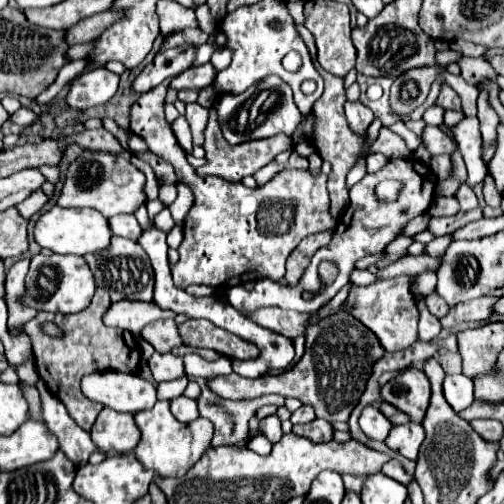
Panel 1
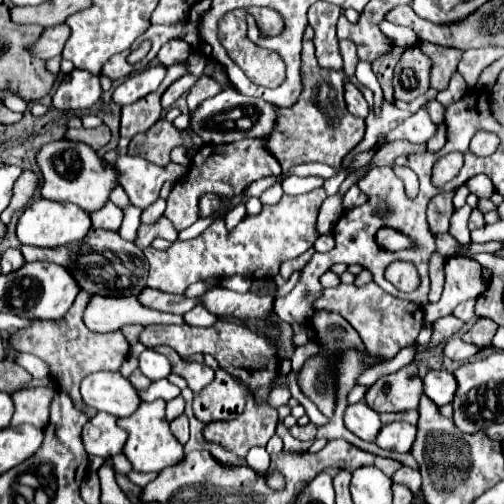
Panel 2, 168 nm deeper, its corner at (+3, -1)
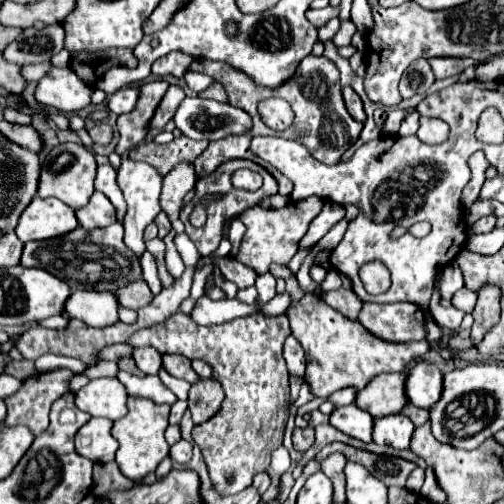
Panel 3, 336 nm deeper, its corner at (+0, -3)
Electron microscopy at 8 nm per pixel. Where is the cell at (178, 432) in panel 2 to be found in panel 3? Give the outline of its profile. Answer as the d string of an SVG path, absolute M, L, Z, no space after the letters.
M179 440L175 446L171 446L169 456L173 458L173 462L187 464L187 462L191 460L191 444L189 444L189 442L185 442L185 440Z

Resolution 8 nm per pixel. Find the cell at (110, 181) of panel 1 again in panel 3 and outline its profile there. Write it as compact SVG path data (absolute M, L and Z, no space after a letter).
M71 142L59 144L47 154L47 158L41 166L37 196L39 198L49 198L49 196L59 198L61 202L69 204L73 210L83 208L89 202L89 196L95 190L93 188L95 170L97 170L97 162L95 162L93 154L87 148L83 148L81 144L71 144Z

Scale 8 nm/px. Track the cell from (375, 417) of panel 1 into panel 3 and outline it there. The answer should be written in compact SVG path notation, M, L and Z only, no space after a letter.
M355 404L335 408L329 416L329 424L351 438L357 438L361 442L371 442L373 418L371 418L371 414L357 408Z

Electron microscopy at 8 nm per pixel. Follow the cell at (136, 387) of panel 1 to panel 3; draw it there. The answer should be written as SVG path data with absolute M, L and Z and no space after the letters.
M95 378L75 392L75 406L91 416L117 420L127 414L127 390L117 378Z

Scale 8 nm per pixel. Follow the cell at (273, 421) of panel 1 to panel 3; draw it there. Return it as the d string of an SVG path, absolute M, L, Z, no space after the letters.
M279 446L273 454L271 454L271 466L267 468L267 474L271 478L271 486L269 490L263 494L263 500L271 500L273 496L277 496L277 486L279 486L279 478L289 470L289 452L285 446Z

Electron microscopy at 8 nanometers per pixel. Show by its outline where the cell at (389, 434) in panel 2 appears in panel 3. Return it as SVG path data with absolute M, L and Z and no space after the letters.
M403 414L383 416L383 418L377 418L373 424L373 442L387 444L397 450L405 450L409 448L413 430L415 430L413 422Z

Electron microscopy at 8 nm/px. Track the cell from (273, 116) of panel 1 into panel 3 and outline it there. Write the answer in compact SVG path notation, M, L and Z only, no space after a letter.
M199 96L185 98L179 104L173 122L183 136L209 142L231 134L243 134L251 128L251 118L245 110L215 100L203 100Z

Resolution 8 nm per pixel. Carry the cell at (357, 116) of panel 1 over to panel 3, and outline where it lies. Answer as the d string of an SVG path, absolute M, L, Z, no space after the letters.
M349 86L343 88L343 100L345 100L345 108L351 114L351 118L355 118L357 122L365 122L365 112L363 112L361 98L355 94L353 88L349 88Z

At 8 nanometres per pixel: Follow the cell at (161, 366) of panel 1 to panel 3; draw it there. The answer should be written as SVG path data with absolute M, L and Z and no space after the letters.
M143 346L143 348L135 348L133 350L133 360L137 364L137 368L143 374L157 374L161 368L161 354L155 352L151 346Z

